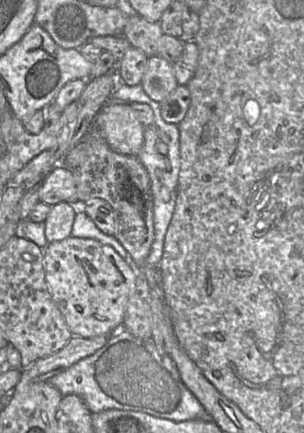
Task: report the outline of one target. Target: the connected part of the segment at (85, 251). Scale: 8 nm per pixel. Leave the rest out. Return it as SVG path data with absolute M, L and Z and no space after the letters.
M69 236L61 241L50 242L43 248L43 257L45 280L52 299L74 336L109 336L122 328L126 305L136 287L138 269L134 269L113 247L91 238Z

